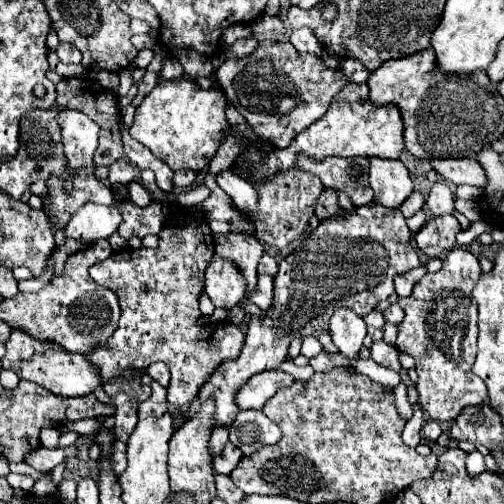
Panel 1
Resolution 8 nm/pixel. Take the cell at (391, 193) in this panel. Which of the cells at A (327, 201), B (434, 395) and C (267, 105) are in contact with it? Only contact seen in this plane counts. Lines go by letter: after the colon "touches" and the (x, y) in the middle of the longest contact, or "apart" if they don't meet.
A: apart
B: apart
C: apart

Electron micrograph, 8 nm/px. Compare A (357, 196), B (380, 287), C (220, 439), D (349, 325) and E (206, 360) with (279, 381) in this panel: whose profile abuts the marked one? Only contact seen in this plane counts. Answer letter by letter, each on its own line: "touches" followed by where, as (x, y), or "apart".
A: apart
B: touches (247, 380)
C: apart
D: apart
E: apart

